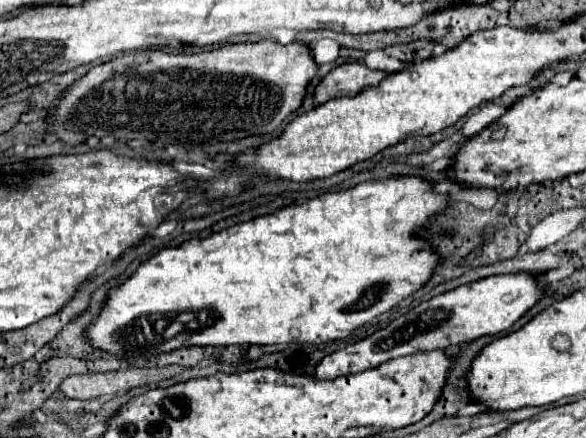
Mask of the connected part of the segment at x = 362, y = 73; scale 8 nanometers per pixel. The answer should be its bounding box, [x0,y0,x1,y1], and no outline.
[314,63,386,103]

